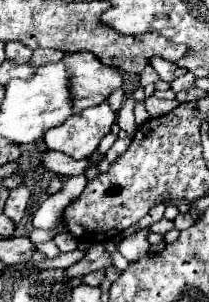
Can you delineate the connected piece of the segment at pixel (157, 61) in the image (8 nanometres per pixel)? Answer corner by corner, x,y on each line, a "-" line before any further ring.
152,57
150,59
150,65
160,75
160,79
164,79
168,83
172,83
176,77
180,77
180,75
186,73
186,69
180,69
176,63
170,63
170,61
162,59
162,57

